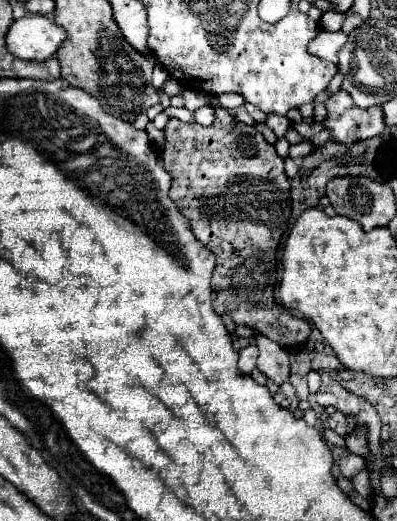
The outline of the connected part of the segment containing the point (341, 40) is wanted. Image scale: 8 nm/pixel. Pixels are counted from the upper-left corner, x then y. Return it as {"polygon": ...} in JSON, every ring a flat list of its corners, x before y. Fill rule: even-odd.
{"polygon":[[320,29,320,33,316,35,316,39,312,39,312,43,308,43,308,53,316,55,320,59,338,63,338,51,340,47,348,41,348,35,344,35,342,31,338,33,330,33]]}

